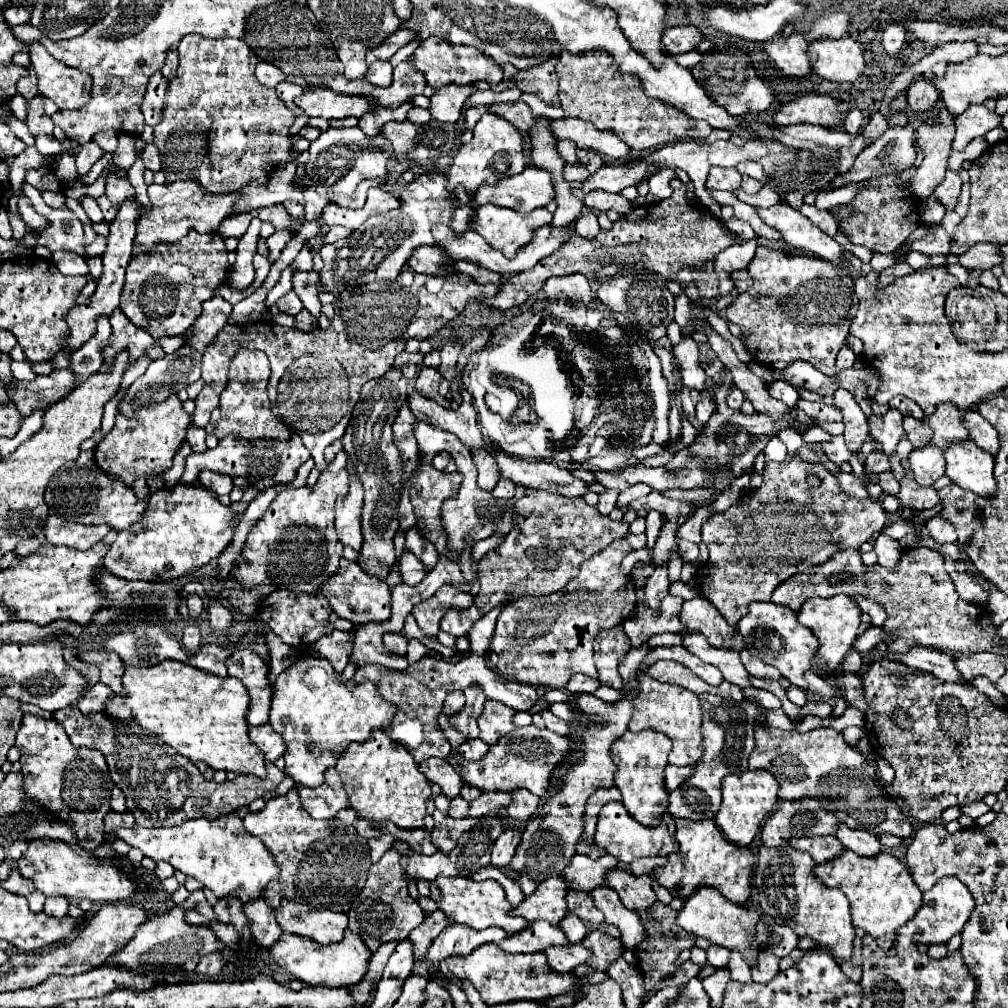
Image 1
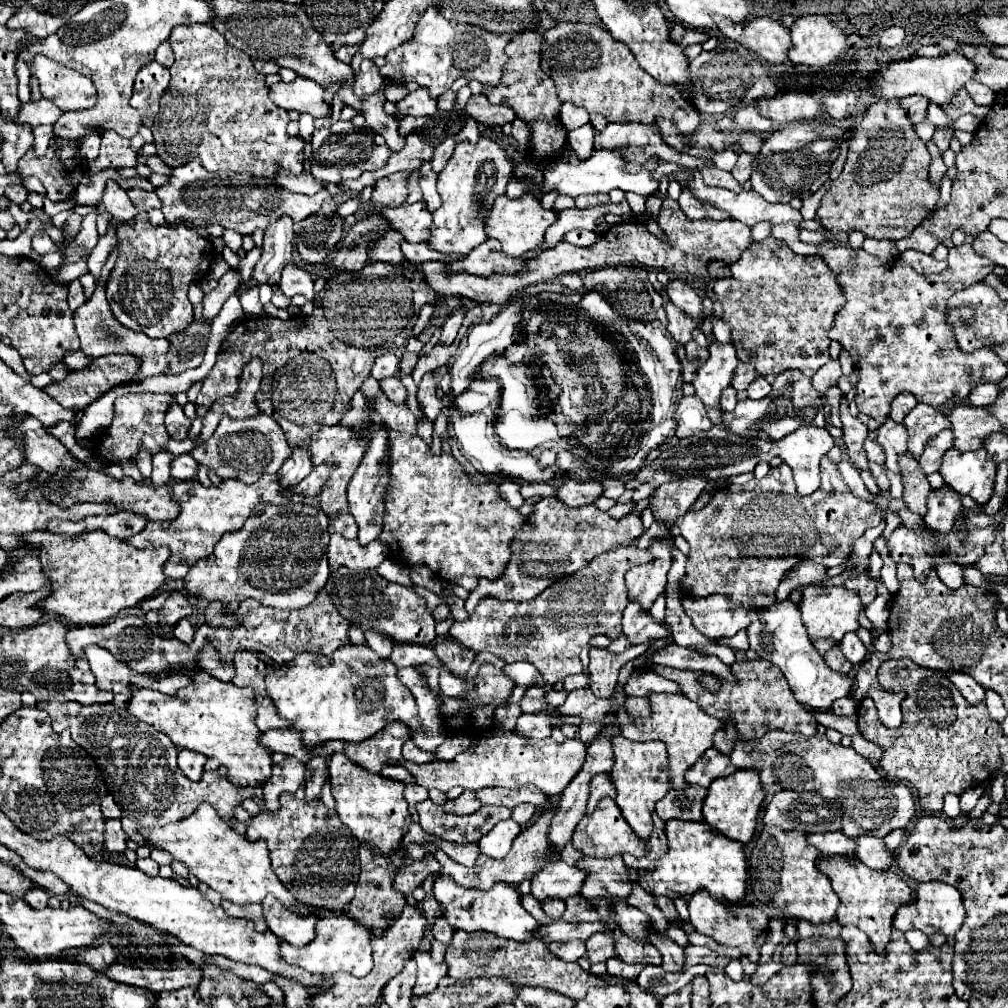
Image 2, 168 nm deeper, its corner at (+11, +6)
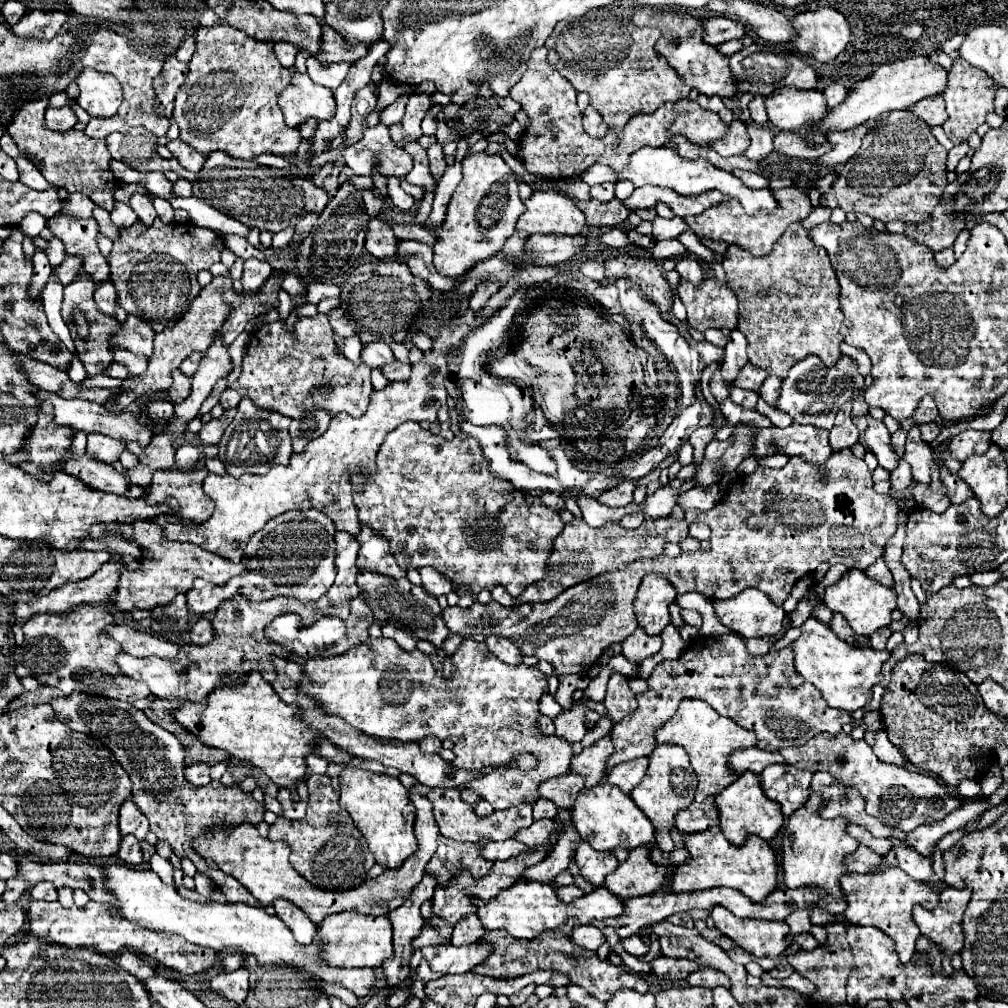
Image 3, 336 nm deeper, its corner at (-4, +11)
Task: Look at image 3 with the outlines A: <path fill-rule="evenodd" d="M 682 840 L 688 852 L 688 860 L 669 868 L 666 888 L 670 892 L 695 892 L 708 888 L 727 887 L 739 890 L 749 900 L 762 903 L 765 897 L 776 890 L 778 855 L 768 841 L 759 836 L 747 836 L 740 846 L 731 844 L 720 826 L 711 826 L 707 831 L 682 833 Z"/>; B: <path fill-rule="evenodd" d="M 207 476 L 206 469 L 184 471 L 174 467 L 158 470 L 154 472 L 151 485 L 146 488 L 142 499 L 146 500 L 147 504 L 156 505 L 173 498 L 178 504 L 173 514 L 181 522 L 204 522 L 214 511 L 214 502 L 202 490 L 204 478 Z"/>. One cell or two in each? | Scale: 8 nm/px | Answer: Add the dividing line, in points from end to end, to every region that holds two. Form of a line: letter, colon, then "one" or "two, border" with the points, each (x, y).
A: one
B: one

